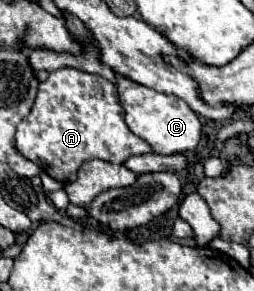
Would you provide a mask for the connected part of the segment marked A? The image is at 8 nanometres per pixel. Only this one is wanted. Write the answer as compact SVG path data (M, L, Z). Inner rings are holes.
M75 67L51 71L47 81L39 85L31 113L17 125L17 149L25 159L37 163L61 183L71 183L81 163L89 159L123 163L131 155L151 151L151 147L127 127L117 87L101 75Z

